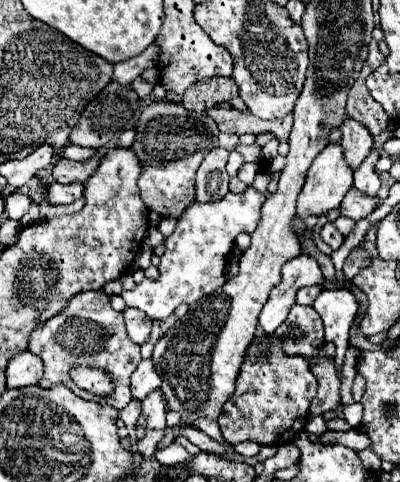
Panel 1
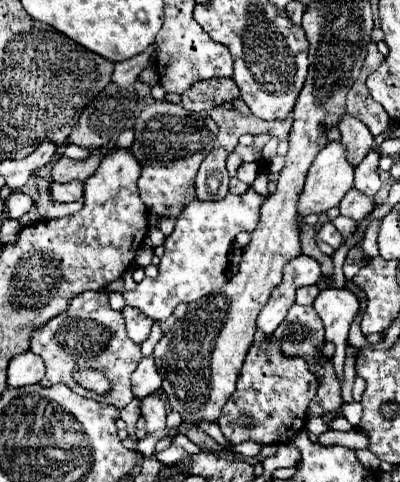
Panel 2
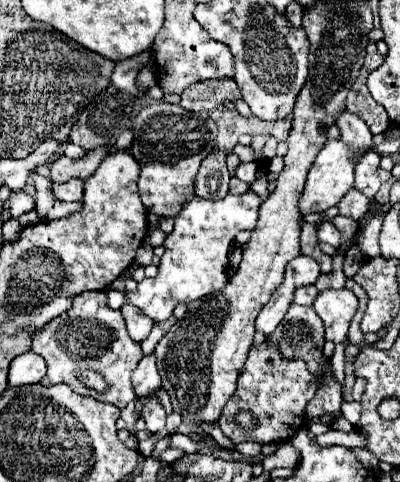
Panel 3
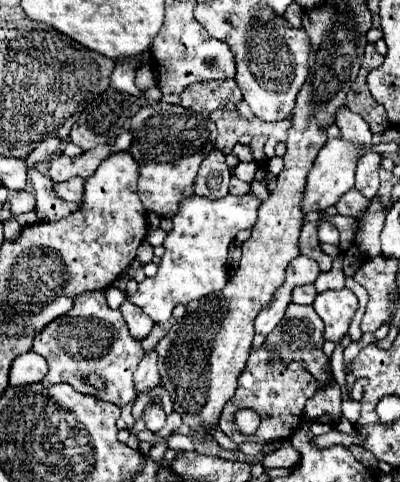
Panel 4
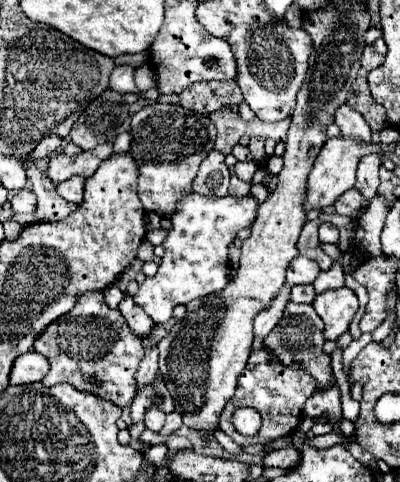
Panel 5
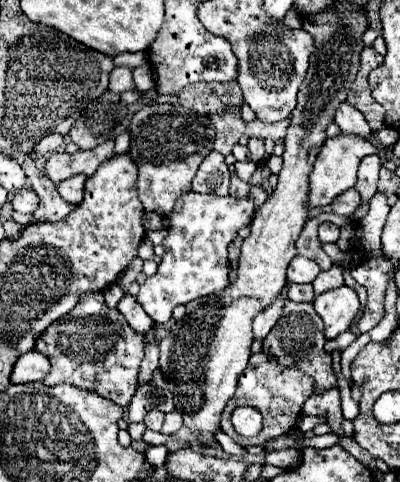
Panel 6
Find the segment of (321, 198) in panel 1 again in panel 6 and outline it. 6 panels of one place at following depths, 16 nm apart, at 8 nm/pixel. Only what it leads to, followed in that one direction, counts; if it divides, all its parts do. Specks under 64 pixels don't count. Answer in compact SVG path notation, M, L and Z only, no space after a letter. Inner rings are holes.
M340 134L336 138L328 138L324 142L324 146L320 148L320 154L318 154L314 168L310 172L308 210L316 208L316 206L328 206L328 204L332 204L332 200L336 200L336 196L350 190L356 184L356 170L358 170L360 160L372 152L378 152L376 144L360 140L358 136L342 136Z

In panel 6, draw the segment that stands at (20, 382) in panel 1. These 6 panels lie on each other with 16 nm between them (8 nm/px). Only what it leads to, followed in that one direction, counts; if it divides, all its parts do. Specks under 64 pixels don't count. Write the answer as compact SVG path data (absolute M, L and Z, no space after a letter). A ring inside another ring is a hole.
M32 350L26 352L16 360L16 366L12 368L10 382L12 384L26 384L26 382L38 382L44 380L44 376L50 372L50 362L44 354Z

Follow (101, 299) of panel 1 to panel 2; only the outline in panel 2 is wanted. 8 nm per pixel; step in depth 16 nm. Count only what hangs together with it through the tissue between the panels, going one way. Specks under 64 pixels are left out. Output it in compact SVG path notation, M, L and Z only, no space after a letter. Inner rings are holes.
M102 290L100 292L82 292L82 294L74 296L72 304L60 316L54 316L52 320L48 320L48 324L44 324L44 326L36 328L36 332L32 332L30 350L34 354L38 354L46 364L46 374L40 380L40 386L44 386L44 388L50 388L50 386L62 382L68 388L72 388L72 392L87 399L112 404L118 410L122 410L130 400L134 400L132 388L130 388L130 376L136 370L138 362L142 360L140 346L128 338L122 314L110 308L108 294L104 294ZM74 368L102 370L104 374L108 374L112 392L104 396L80 388L70 376L70 372Z

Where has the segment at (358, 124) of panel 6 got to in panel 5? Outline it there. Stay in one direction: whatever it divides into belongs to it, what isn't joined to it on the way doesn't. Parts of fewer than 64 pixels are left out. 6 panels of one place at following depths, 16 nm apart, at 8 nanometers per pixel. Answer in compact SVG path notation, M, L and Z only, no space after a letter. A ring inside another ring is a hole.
M346 104L340 106L340 110L336 112L336 124L340 126L344 138L370 144L372 132L368 128L368 122L358 112L352 112L352 108L346 108Z

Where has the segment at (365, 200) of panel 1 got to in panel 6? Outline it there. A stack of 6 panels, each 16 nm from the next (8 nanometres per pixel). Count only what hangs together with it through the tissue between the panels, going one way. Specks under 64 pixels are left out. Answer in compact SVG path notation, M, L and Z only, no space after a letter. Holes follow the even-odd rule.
M350 188L350 190L346 190L344 194L340 194L340 196L332 202L332 208L334 208L336 214L350 216L350 214L356 212L356 208L358 208L360 204L362 204L360 194L358 194L354 188Z

